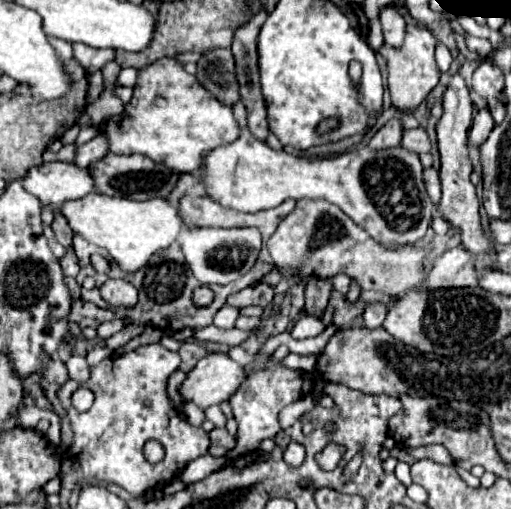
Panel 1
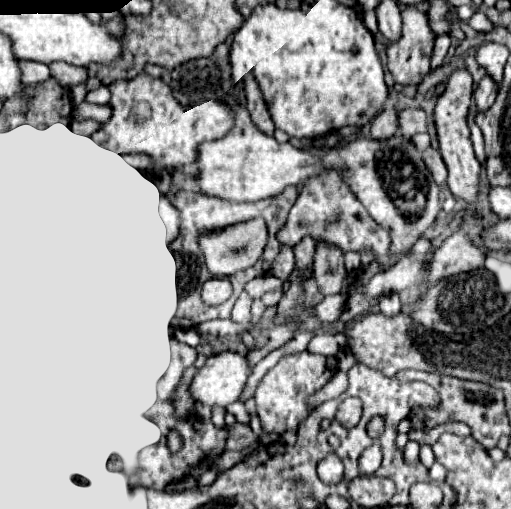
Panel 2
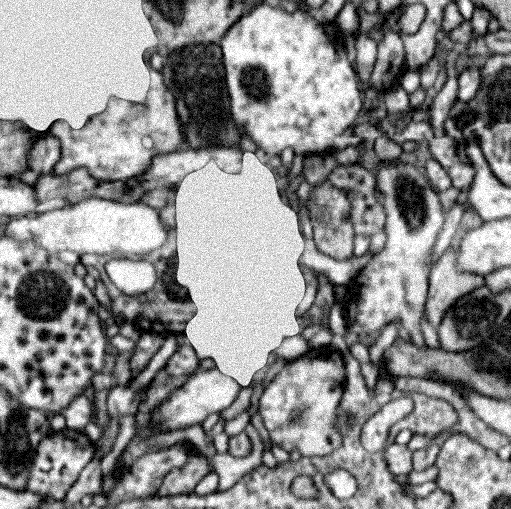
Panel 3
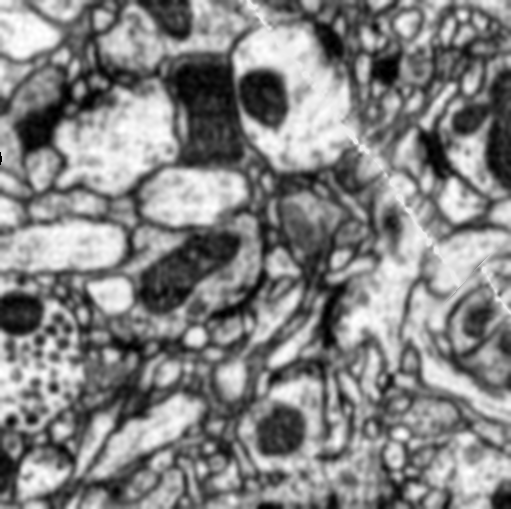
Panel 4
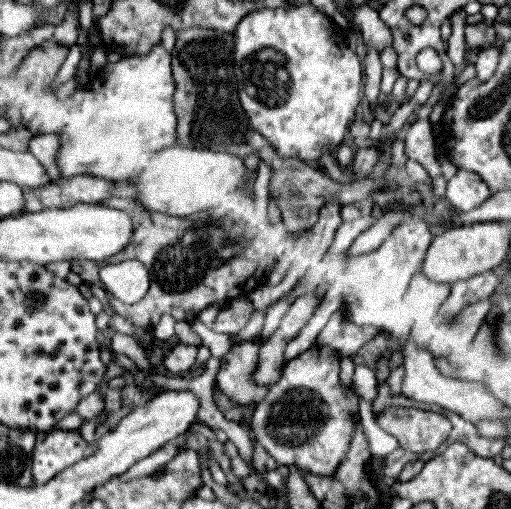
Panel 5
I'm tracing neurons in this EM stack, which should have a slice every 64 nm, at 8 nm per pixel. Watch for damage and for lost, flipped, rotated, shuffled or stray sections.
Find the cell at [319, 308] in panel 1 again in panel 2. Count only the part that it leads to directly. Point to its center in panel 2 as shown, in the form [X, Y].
[329, 270]

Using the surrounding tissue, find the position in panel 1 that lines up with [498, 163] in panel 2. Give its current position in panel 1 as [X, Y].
[493, 188]

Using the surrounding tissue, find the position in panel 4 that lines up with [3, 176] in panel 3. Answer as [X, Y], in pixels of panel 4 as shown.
[9, 191]

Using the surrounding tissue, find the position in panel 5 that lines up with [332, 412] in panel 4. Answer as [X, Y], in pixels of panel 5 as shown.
[346, 399]

